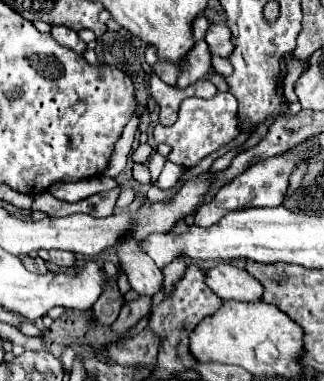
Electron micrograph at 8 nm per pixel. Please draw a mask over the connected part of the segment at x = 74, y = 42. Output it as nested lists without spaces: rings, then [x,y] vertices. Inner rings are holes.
[[[62,25],[52,27],[52,37],[58,41],[58,45],[68,47],[68,49],[80,53],[80,55],[86,51],[86,43],[78,37],[76,31],[72,31],[72,29],[68,29],[68,27],[62,27]]]

